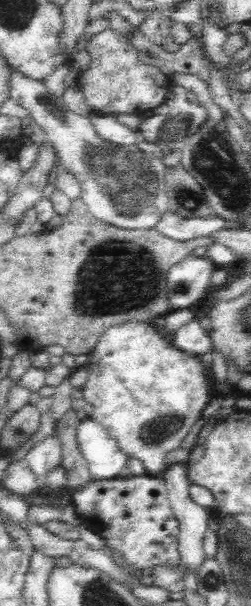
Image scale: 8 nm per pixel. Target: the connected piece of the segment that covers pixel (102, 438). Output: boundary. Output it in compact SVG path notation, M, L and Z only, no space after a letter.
M91 416L79 423L76 434L81 454L93 479L119 476L128 459L118 442Z

